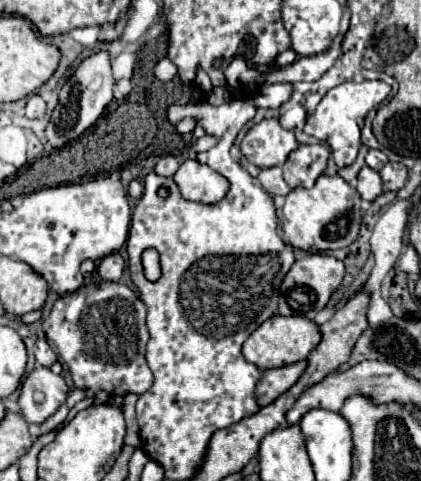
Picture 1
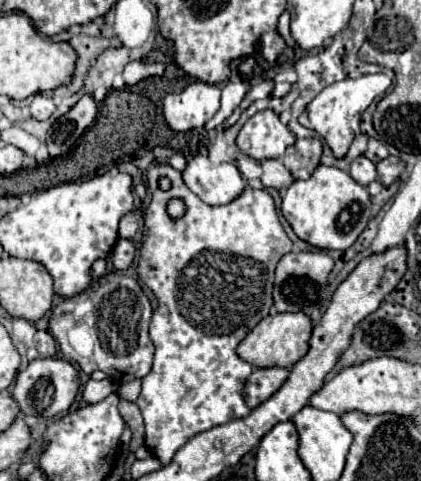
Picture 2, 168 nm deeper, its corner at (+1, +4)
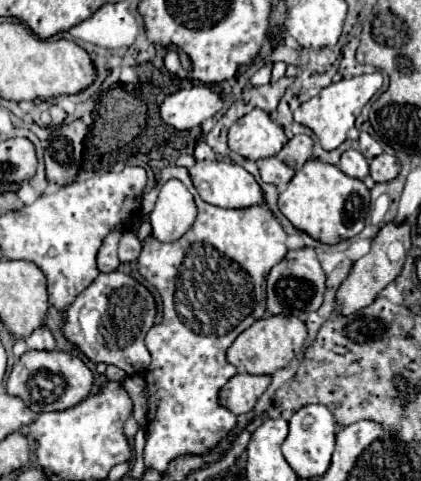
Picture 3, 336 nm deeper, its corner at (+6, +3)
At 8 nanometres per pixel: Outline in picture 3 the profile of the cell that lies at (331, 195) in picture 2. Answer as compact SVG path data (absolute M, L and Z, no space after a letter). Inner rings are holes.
M349 148L347 152L343 152L339 168L333 164L309 160L291 178L287 190L279 194L279 210L283 212L283 216L287 216L297 230L329 246L357 236L363 230L365 218L369 214L369 190L361 182L369 176L369 162L361 152Z

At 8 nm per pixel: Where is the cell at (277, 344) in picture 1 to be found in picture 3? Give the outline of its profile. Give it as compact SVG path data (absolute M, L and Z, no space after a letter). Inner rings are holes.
M269 316L257 320L251 328L241 332L227 350L227 360L237 366L239 372L249 374L273 374L279 368L289 366L307 338L305 324L295 316Z

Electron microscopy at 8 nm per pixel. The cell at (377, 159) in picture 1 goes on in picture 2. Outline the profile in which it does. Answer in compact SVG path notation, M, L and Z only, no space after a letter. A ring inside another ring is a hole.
M369 138L368 149L366 149L364 155L366 155L370 161L378 163L378 161L382 161L384 157L388 157L388 149L386 149L385 144L378 141L378 139Z

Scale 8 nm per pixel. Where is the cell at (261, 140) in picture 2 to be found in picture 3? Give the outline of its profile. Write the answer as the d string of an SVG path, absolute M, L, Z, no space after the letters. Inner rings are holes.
M255 108L253 112L239 118L229 130L229 148L249 160L271 158L287 144L287 136L271 116Z

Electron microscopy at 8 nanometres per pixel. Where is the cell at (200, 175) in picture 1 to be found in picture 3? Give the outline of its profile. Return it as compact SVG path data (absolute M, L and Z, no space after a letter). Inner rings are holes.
M217 160L195 162L195 166L189 168L189 176L191 176L191 182L197 188L199 196L207 204L221 206L221 208L247 208L247 206L263 202L263 192L259 188L259 184L255 182L255 178L245 168L241 168L233 162L217 162Z

